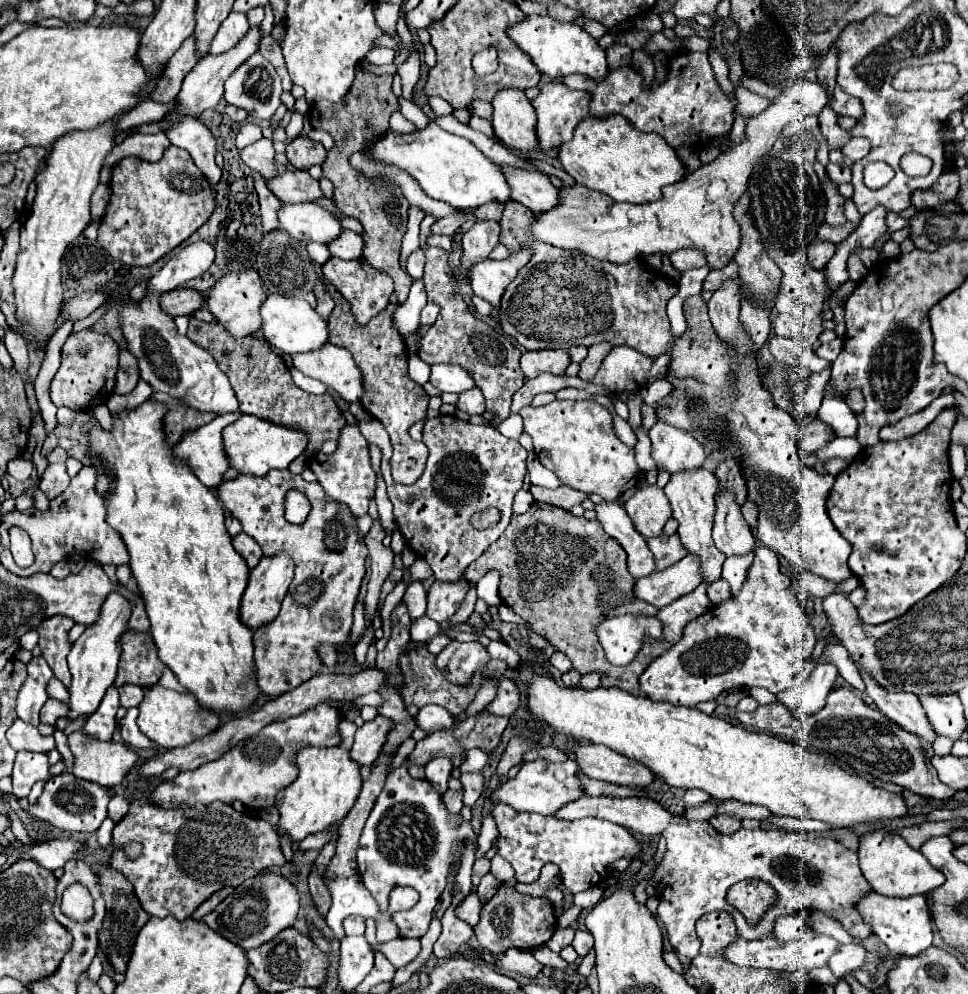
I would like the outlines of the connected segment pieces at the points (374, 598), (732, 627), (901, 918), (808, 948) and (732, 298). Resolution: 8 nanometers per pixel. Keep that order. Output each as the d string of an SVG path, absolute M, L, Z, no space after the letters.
M376 520L368 532L368 536L364 538L366 546L368 546L368 552L370 552L370 568L372 568L372 574L370 574L370 582L368 582L368 592L366 592L366 600L364 600L364 630L360 634L360 638L356 642L360 642L366 634L366 628L368 624L374 620L374 612L378 608L378 600L380 600L380 588L382 588L382 582L388 578L388 574L392 572L394 568L394 554L390 548L386 548L382 544L386 532L382 530L380 522Z
M760 546L754 548L754 562L748 568L742 590L734 598L730 598L730 602L720 604L696 618L694 622L690 622L684 630L684 638L664 654L660 654L644 670L644 674L640 676L640 688L642 692L646 692L644 696L648 696L654 702L670 702L688 708L694 708L696 704L706 700L714 700L720 692L730 688L760 686L770 690L772 694L778 694L786 688L804 682L810 676L810 672L816 666L812 662L814 644L814 630L804 612L800 610L796 596L788 590L788 584L784 584L784 576L780 574L776 554Z
M870 892L860 904L858 910L866 922L870 922L874 934L888 946L892 956L918 956L932 946L932 924L930 910L924 896L914 898L888 898L878 892Z
M818 934L814 938L802 940L802 942L792 942L792 944L772 944L772 938L766 940L736 940L732 944L726 946L724 950L724 958L730 964L736 966L748 966L748 968L768 968L768 970L812 970L812 968L820 968L828 964L828 958L836 952L838 942L830 936Z
M724 280L718 290L714 290L710 302L708 302L708 314L710 322L716 330L716 334L726 342L736 344L738 354L752 356L750 338L744 334L740 322L740 282L738 280Z

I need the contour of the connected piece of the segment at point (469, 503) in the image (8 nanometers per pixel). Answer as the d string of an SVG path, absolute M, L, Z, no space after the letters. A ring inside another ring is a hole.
M440 414L436 418L428 418L422 428L422 442L428 446L428 452L430 452L424 474L412 486L402 486L402 484L396 484L390 474L392 444L390 444L390 438L388 438L384 426L378 420L374 420L374 422L360 422L358 428L362 430L362 436L368 440L368 444L374 444L382 450L382 476L386 480L388 496L394 506L394 520L398 524L398 530L404 534L406 544L416 554L422 554L422 558L430 564L434 578L438 582L458 582L460 578L464 578L464 572L470 566L470 562L476 560L484 552L484 548L490 546L490 542L496 542L510 522L514 494L522 488L522 480L526 476L526 456L528 456L526 450L518 444L518 440L502 436L492 426L476 426L476 424L464 422L456 416ZM408 496L414 496L412 504L406 502ZM488 506L494 506L500 510L500 514L502 514L500 522L488 530L474 530L470 524L470 516Z

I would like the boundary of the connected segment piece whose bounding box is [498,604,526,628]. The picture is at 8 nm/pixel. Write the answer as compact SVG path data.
M500 604L498 606L498 618L502 620L502 622L510 622L510 624L516 624L518 628L526 628L524 624L522 624L522 618L516 618L516 614L506 606L506 604Z

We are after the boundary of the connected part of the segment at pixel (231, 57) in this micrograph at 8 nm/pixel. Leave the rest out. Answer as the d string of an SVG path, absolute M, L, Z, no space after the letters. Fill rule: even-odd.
M252 26L252 28L248 30L248 34L246 34L232 50L222 52L222 54L218 54L218 56L212 56L212 54L204 56L204 58L190 70L188 78L186 78L184 84L182 84L182 90L180 90L180 94L178 94L178 98L176 98L176 100L180 102L180 106L176 108L174 114L170 114L170 116L166 116L166 118L182 118L182 116L194 116L194 118L198 118L206 108L214 108L214 106L220 102L222 94L224 94L224 82L226 82L226 78L228 78L238 66L242 66L250 56L254 56L254 54L258 52L260 38L262 38L260 26Z

